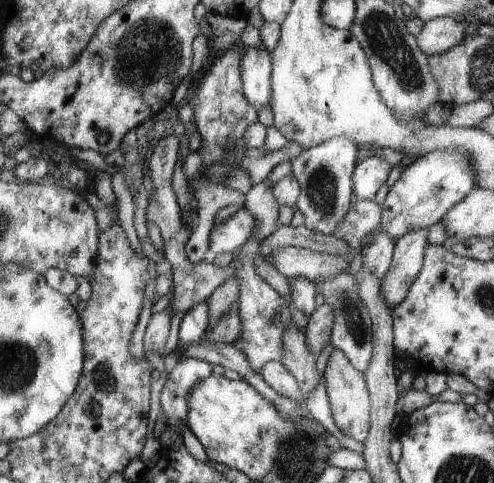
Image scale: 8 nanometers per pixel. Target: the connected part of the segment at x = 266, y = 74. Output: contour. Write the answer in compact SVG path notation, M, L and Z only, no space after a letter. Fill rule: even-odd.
M248 47L242 54L242 83L245 98L256 110L270 104L272 98L271 73L272 58L270 52L264 48Z

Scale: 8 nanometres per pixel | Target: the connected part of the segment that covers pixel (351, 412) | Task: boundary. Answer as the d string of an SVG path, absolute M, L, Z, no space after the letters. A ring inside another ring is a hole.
M334 349L324 371L325 388L331 405L333 420L342 434L364 443L369 437L372 421L372 396L369 395L365 376L350 363L342 350Z

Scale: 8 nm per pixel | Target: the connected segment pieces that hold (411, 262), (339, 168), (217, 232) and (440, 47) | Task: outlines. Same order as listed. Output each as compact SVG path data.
M429 228L410 230L400 238L393 254L393 268L383 280L382 298L394 309L408 297L410 286L417 281L425 261Z
M336 136L322 144L304 149L297 158L290 161L291 174L299 184L300 195L295 205L304 215L304 225L314 232L334 235L336 226L346 218L352 206L353 172L360 147L348 136Z
M240 208L226 222L210 230L209 250L215 255L230 252L236 257L254 234L254 226L258 226L257 219L246 208Z
M437 17L426 22L416 36L417 44L426 56L448 53L465 41L467 21L458 22L451 17Z

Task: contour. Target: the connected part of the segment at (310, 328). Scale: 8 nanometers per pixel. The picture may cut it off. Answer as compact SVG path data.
M324 304L308 318L308 324L304 328L306 343L314 354L319 354L331 344L331 331L334 326L334 312L330 304Z

